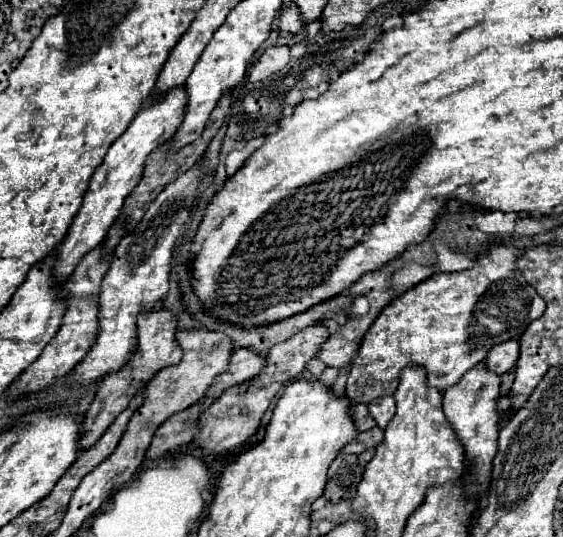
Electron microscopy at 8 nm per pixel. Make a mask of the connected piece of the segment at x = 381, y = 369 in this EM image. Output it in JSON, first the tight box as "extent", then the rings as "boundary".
{"extent":[347,243,545,403],"boundary":[[[497,243],[497,255],[485,253],[477,255],[471,269],[457,273],[433,273],[429,279],[417,283],[401,297],[393,299],[369,327],[363,337],[357,359],[351,365],[349,381],[347,381],[347,397],[355,403],[371,403],[377,397],[393,395],[399,385],[401,369],[409,363],[423,365],[427,369],[427,379],[431,387],[447,391],[455,385],[471,367],[485,361],[489,347],[499,341],[517,339],[521,333],[545,313],[545,301],[537,295],[537,291],[523,279],[517,269],[517,259],[525,253],[525,249],[513,247],[509,243]]]}

